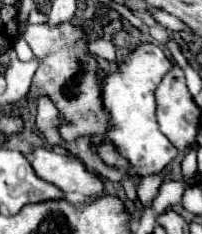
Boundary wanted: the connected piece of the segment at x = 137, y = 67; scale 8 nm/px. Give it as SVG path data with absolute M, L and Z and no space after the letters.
M142 43L138 49L130 51L128 55L122 57L122 61L118 61L118 71L116 73L108 73L102 79L100 85L100 95L102 95L102 105L110 115L110 127L102 133L102 135L92 135L92 137L78 137L74 141L64 141L58 133L60 125L66 125L66 119L60 115L60 111L56 109L56 105L50 101L50 97L40 95L38 99L38 111L36 111L36 129L38 133L44 135L46 143L50 145L58 145L62 149L66 149L70 155L78 157L88 171L100 175L102 179L108 181L122 181L126 177L124 169L120 167L110 167L106 165L94 151L92 145L100 145L104 141L112 143L116 153L122 155L124 159L128 159L130 163L130 171L128 173L136 173L140 177L146 175L154 175L154 173L162 173L164 167L178 155L178 149L160 133L158 129L158 121L156 121L156 101L154 101L154 89L156 85L162 81L162 77L172 69L172 61L164 55L164 51L154 45L154 43Z

